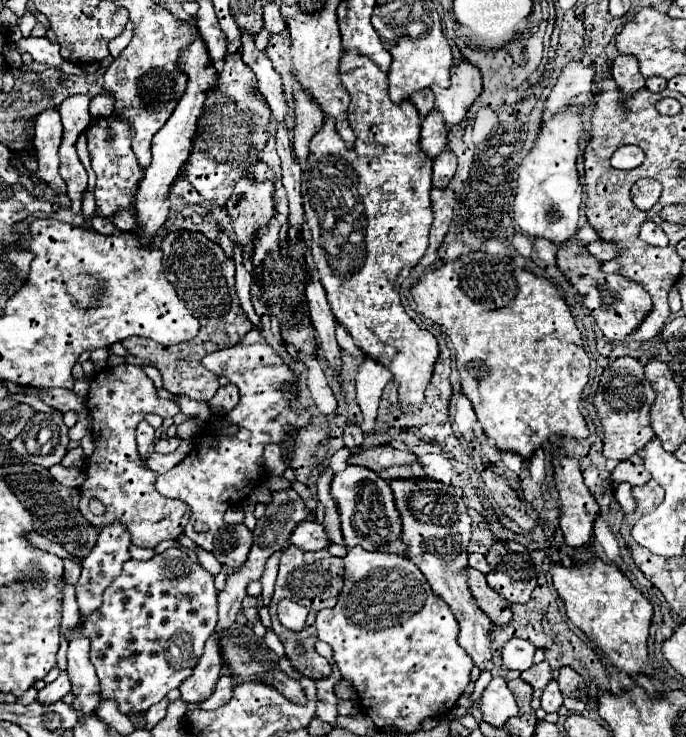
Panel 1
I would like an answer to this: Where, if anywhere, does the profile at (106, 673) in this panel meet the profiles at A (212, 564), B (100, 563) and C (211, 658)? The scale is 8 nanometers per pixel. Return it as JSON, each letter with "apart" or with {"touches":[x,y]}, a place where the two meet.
{"A":{"touches":[206,569]},"B":{"touches":[105,590]},"C":{"touches":[198,660]}}

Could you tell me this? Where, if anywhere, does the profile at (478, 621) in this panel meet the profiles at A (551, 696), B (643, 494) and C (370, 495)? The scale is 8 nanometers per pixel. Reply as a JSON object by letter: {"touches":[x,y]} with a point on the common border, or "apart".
{"A":"apart","B":"apart","C":{"touches":[400,518]}}

